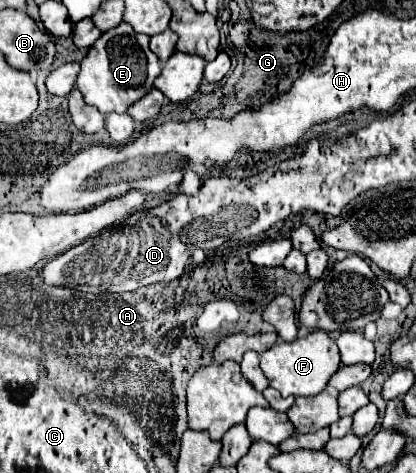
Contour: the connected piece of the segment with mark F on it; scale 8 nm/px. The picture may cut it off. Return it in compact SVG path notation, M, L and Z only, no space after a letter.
M313 330L305 338L297 338L293 342L277 342L261 354L261 370L265 372L269 384L283 396L315 396L319 390L323 392L339 366L339 348L323 330Z

